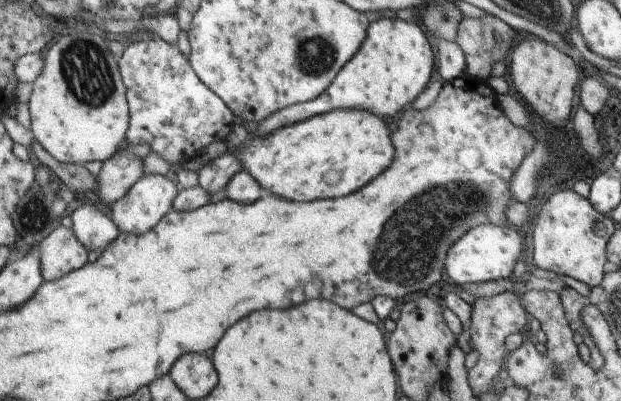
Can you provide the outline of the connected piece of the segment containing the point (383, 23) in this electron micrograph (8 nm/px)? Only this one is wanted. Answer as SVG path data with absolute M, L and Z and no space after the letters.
M376 18L370 23L370 39L362 45L358 53L342 68L342 75L330 85L330 91L320 95L314 101L297 103L274 113L259 123L257 129L250 133L247 140L252 136L267 137L274 131L294 125L298 121L310 119L314 115L341 109L366 109L368 113L374 111L378 117L392 117L404 109L410 101L416 99L424 89L430 85L430 79L436 69L434 49L426 35L426 31L412 21L404 19Z

